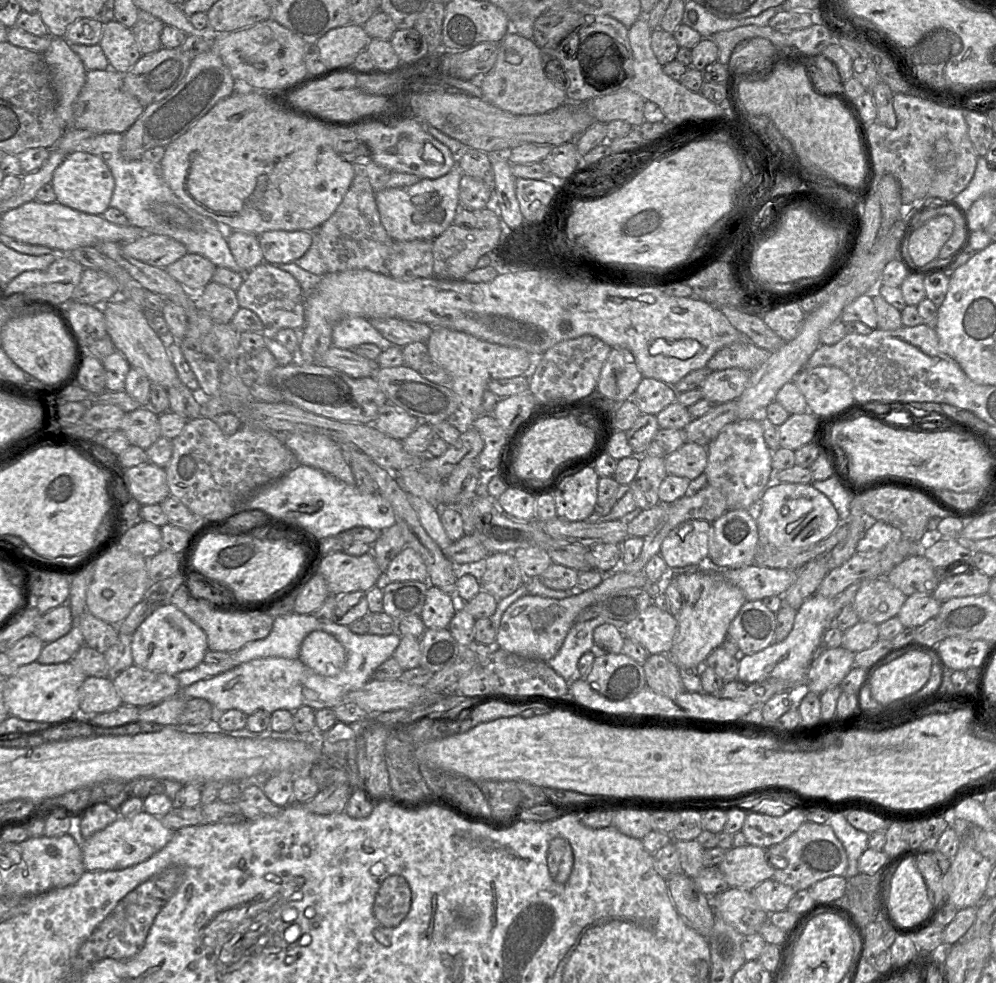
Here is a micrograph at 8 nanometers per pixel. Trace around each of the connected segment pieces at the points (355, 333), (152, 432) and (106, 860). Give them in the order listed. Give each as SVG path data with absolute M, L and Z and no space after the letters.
M347 317L333 327L332 346L342 349L354 349L364 343L377 345L381 350L393 344L375 329L370 321L363 317Z
M141 407L125 413L120 431L125 434L130 445L146 451L161 438L159 416L160 414L150 407Z
M144 810L132 817L120 816L114 823L83 840L81 846L85 869L88 871L110 871L144 862L162 850L170 841L172 834L173 831L162 823L160 817L151 815Z

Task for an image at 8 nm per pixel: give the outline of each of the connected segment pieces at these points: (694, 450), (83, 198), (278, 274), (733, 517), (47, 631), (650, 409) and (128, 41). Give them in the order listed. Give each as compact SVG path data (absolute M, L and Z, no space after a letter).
M685 442L664 458L667 474L693 480L702 474L708 462L707 445Z
M88 152L67 155L54 171L51 184L56 194L56 202L92 215L102 215L110 207L115 187L114 177L107 164Z
M262 262L244 274L244 281L236 291L239 306L253 311L263 323L263 336L273 339L283 328L301 331L305 324L304 293L293 275L279 266Z
M728 509L712 523L708 558L718 569L753 563L759 543L756 521L747 509Z
M66 603L41 615L33 635L44 643L50 643L65 636L72 626L73 615Z
M643 377L631 399L637 404L641 414L657 415L675 402L677 395L672 385Z
M115 19L103 24L99 45L109 61L109 67L122 75L126 74L142 56L132 29Z

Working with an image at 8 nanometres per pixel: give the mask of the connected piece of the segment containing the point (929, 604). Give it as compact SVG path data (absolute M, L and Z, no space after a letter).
M913 594L907 597L897 617L904 627L917 628L931 618L935 618L942 603L933 595Z

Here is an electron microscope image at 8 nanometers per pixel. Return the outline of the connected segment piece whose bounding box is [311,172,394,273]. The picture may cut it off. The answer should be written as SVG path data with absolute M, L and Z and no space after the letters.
M356 173L335 212L311 233L313 233L313 240L314 237L316 239L328 273L356 269L386 273L385 260L391 254L394 240L381 223L375 201L375 191L365 175Z

